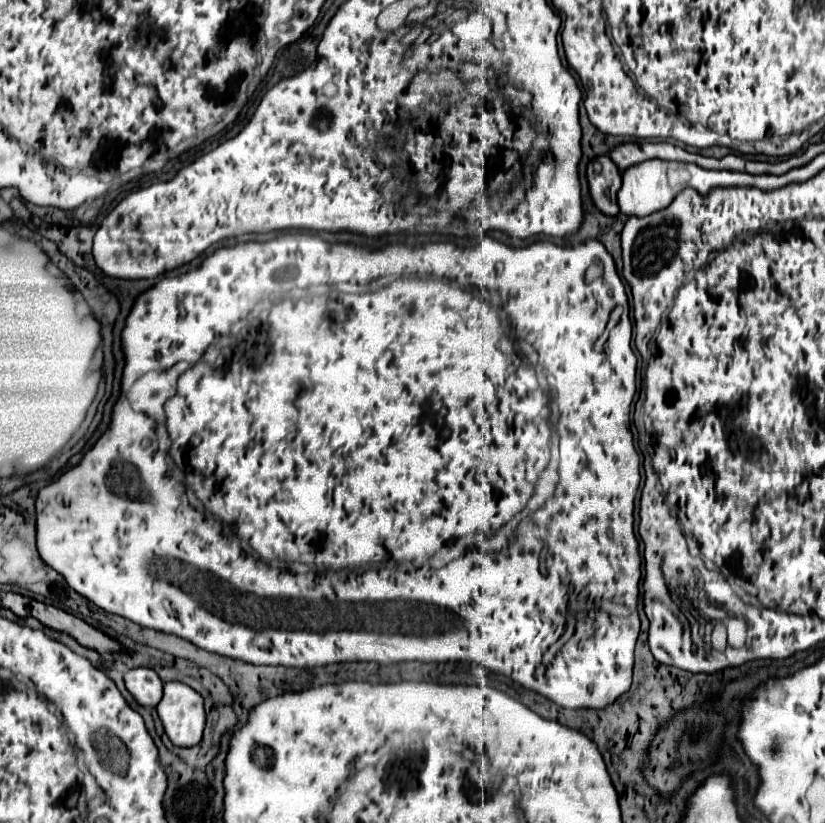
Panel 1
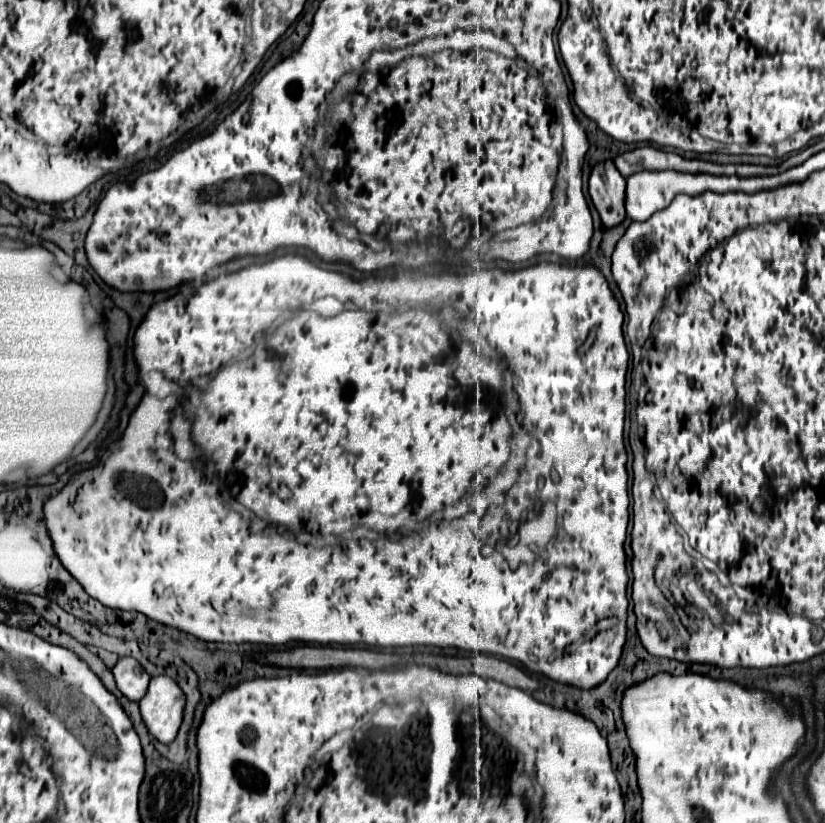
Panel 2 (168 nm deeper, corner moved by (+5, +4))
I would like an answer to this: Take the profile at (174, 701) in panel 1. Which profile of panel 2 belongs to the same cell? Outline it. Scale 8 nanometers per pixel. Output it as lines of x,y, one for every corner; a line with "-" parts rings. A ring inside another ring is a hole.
153,677
145,699
139,701
141,715
149,733
161,743
175,741
183,723
185,703
185,693
171,677

